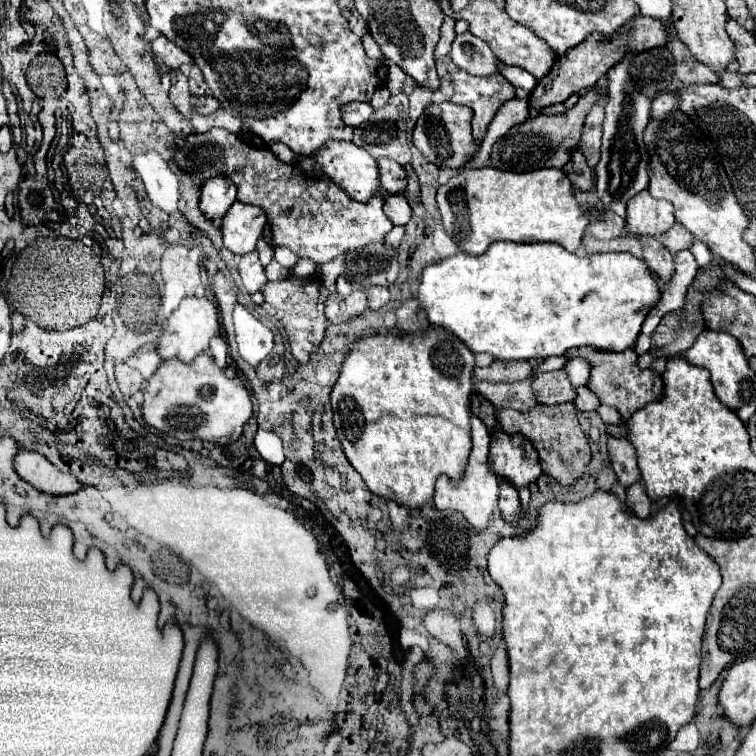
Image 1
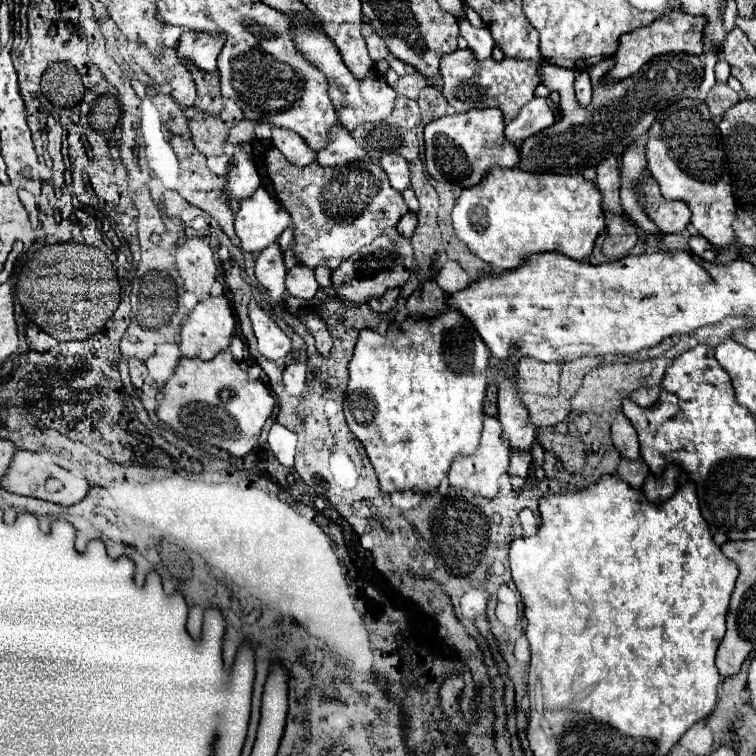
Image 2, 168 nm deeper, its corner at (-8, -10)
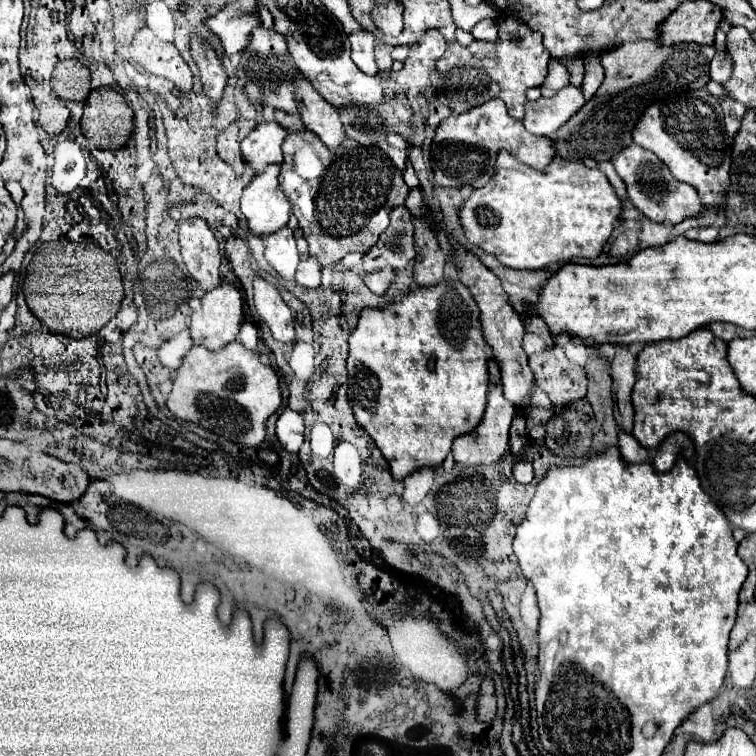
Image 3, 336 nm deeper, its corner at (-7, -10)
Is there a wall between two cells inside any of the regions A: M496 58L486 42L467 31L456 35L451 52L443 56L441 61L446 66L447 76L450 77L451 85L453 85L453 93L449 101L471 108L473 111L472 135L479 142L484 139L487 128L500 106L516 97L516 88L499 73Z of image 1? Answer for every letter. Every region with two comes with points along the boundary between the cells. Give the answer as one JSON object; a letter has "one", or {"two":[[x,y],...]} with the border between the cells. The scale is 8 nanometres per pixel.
{"A":{"two":[[448,55],[458,66],[472,74],[489,75],[491,73],[498,73]]}}

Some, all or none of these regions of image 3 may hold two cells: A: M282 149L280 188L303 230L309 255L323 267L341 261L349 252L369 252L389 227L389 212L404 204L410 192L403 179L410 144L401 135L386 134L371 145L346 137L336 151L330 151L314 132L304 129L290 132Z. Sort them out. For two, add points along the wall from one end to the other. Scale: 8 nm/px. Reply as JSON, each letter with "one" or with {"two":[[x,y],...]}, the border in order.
{"A":{"two":[[377,144],[392,163],[403,171]]}}

